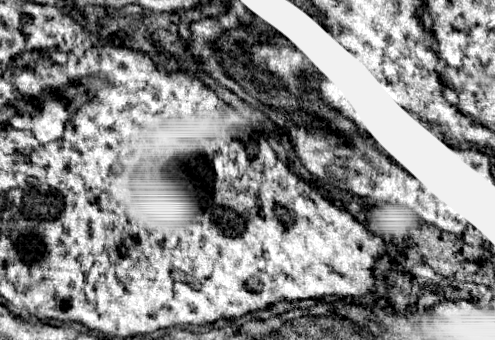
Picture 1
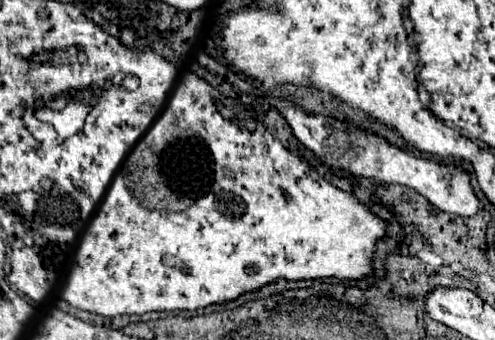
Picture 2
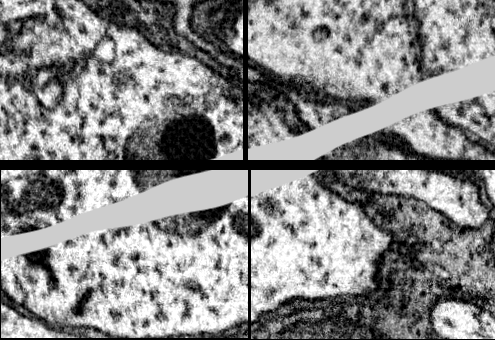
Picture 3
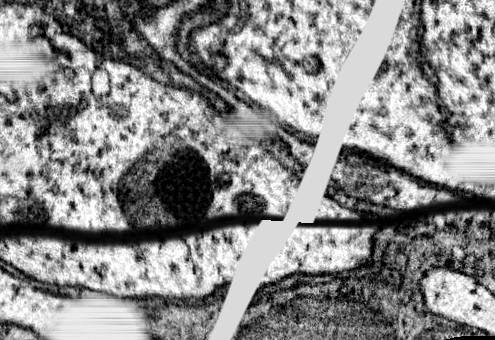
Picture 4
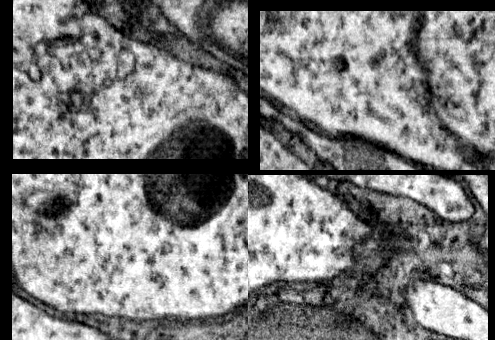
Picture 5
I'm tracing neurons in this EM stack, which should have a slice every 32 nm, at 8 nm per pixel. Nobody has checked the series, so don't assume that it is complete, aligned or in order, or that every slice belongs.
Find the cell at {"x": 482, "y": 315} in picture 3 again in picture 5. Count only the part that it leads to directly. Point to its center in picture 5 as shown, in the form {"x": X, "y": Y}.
{"x": 439, "y": 309}

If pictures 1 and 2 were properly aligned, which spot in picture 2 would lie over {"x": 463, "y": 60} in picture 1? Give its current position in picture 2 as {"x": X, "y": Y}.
{"x": 448, "y": 62}

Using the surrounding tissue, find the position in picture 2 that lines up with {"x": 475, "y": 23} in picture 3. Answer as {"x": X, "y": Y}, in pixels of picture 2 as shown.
{"x": 472, "y": 48}

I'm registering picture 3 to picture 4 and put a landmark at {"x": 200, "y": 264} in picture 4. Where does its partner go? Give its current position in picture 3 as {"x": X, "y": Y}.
{"x": 216, "y": 303}

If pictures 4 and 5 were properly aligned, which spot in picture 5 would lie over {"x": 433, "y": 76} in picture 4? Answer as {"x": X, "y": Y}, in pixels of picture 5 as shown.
{"x": 429, "y": 62}

